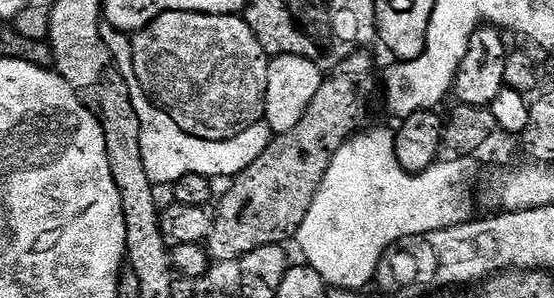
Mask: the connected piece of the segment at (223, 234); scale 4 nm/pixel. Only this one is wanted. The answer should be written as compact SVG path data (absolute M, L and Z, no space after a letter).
M363 49L340 61L323 78L300 122L288 129L288 133L274 135L268 149L248 169L233 176L234 184L223 193L210 224L208 250L215 264L233 264L252 253L252 249L260 249L260 245L286 245L297 236L304 217L308 217L308 209L312 209L324 173L332 165L332 157L363 126L362 118L374 99L378 67L370 53Z

